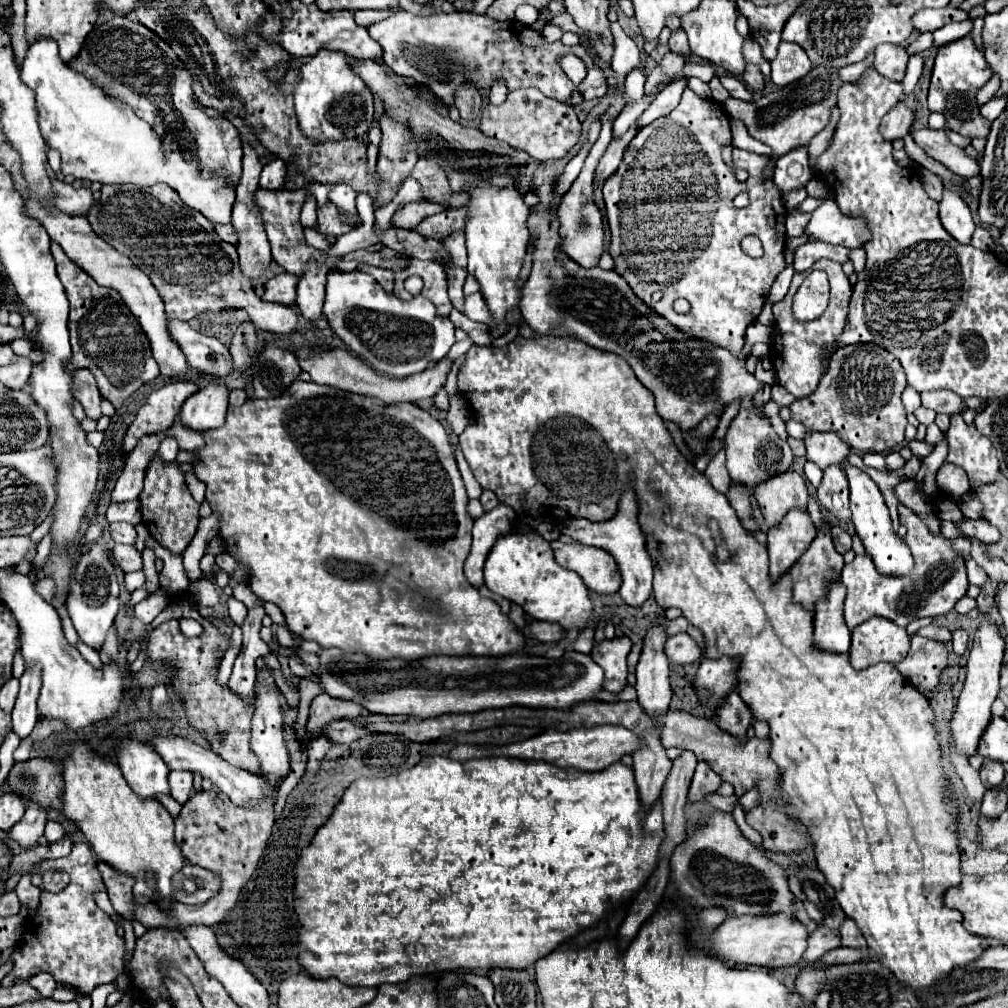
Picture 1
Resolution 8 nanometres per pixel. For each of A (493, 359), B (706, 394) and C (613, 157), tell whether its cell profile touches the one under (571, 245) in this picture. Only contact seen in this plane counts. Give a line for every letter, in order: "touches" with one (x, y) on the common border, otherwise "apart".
A: apart
B: touches (564, 250)
C: touches (600, 160)

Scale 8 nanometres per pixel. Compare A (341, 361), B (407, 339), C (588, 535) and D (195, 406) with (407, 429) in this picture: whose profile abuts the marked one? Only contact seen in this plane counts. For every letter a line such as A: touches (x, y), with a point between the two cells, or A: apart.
A: touches (362, 394)
B: apart
C: apart
D: touches (221, 425)

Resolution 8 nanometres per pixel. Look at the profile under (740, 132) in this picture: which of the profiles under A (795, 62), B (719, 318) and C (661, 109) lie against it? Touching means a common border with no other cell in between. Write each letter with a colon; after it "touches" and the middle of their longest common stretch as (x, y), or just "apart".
A: apart
B: touches (751, 151)
C: apart

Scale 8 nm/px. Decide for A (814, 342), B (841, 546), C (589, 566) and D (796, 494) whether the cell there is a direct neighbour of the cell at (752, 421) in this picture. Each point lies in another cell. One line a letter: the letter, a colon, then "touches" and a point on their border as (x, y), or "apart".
A: apart
B: apart
C: apart
D: touches (771, 477)

